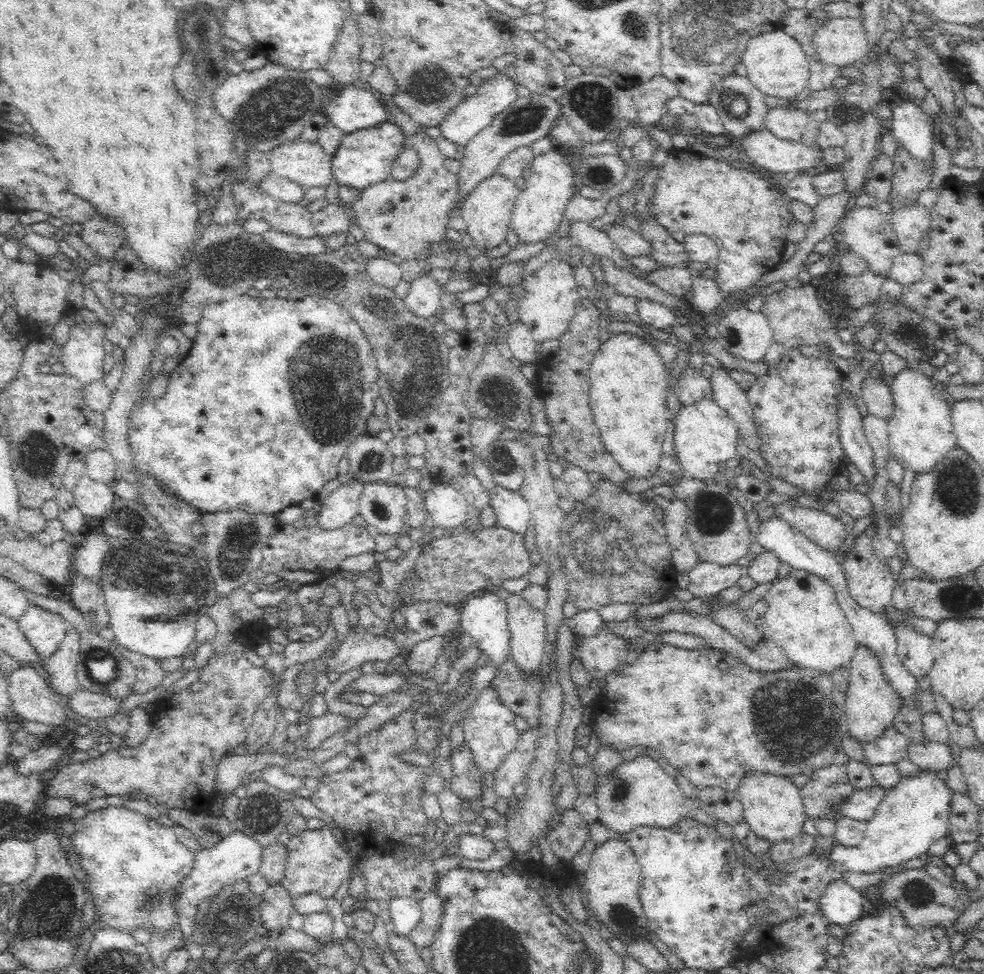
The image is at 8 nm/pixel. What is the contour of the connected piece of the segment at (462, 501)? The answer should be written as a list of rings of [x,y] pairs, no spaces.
[[[435,484],[423,492],[423,497],[432,526],[452,530],[460,527],[470,517],[465,496],[452,485]]]

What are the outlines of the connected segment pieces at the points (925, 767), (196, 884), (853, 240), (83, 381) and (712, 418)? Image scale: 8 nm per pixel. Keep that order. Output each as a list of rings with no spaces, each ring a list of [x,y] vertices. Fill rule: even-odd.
[[[926,740],[925,743],[909,742],[909,758],[922,771],[947,770],[956,764],[950,747],[946,744]]]
[[[234,828],[216,846],[201,849],[194,854],[193,872],[182,882],[182,888],[180,888],[180,894],[176,900],[176,909],[178,909],[178,917],[180,917],[179,929],[182,936],[186,939],[191,938],[197,909],[203,900],[212,898],[219,890],[224,889],[222,886],[244,883],[252,874],[259,872],[262,853],[263,846],[257,840]]]
[[[875,204],[864,206],[864,208],[850,206],[847,214],[840,221],[837,230],[839,239],[848,245],[851,253],[864,259],[867,266],[876,274],[883,274],[886,277],[894,257],[900,255],[905,249],[899,242],[897,234],[893,231],[890,216],[876,210]]]
[[[79,324],[69,330],[58,358],[65,373],[82,386],[99,381],[105,375],[104,324]]]
[[[700,400],[697,404],[682,405],[674,420],[674,454],[684,476],[711,482],[728,460],[737,457],[737,425],[713,400]]]

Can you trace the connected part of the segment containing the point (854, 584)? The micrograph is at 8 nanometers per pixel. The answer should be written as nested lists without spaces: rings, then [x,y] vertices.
[[[866,531],[855,538],[853,549],[850,556],[841,564],[848,592],[861,609],[872,611],[874,614],[882,613],[886,606],[891,604],[894,582],[896,581],[892,576],[892,571],[888,564],[874,555],[870,537]]]

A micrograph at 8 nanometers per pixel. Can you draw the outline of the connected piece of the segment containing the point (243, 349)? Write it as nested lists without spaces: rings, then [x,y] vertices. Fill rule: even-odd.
[[[247,292],[236,293],[229,300],[204,306],[198,315],[198,334],[193,347],[166,377],[166,395],[161,398],[146,398],[144,402],[137,402],[132,410],[128,435],[134,465],[142,469],[140,472],[150,473],[174,494],[181,496],[184,502],[204,514],[226,510],[276,514],[289,506],[299,505],[306,498],[315,499],[319,496],[322,486],[337,478],[340,461],[348,448],[367,433],[367,422],[375,410],[375,401],[379,398],[378,390],[374,390],[377,388],[377,362],[361,326],[338,303],[320,295],[308,294],[295,301],[289,298],[274,298],[268,302],[266,298],[250,298]]]

